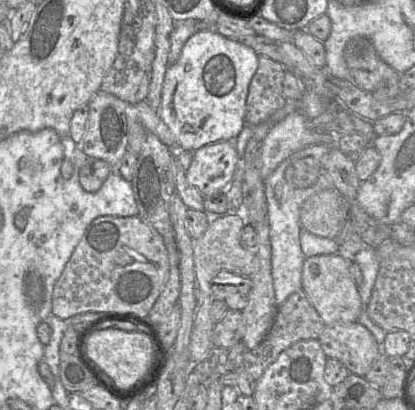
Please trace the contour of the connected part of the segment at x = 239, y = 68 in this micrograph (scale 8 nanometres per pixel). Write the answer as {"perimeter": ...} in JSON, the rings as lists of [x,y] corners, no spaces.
{"perimeter":[[[215,28],[196,31],[184,44],[178,61],[167,68],[159,116],[168,126],[178,150],[195,151],[207,144],[234,141],[245,126],[246,100],[252,77],[258,68],[255,51],[219,34]]]}

